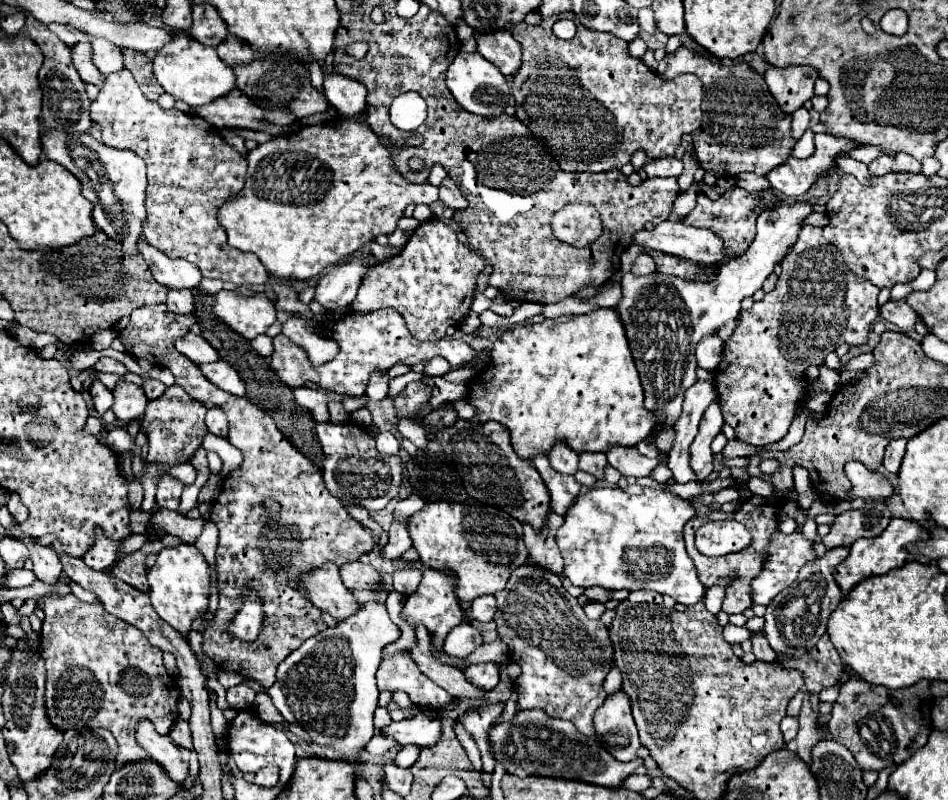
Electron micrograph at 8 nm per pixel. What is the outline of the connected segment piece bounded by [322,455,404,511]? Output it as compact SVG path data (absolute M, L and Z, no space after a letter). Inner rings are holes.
M398 455L384 457L384 461L392 467L392 471L326 471L326 463L324 463L322 477L324 477L324 483L328 485L328 491L334 497L338 497L340 501L360 505L368 511L380 511L400 493L402 479L404 479L404 475L402 475L404 473L404 461Z

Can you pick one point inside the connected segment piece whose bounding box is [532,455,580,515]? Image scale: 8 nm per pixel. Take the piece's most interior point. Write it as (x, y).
(564, 489)

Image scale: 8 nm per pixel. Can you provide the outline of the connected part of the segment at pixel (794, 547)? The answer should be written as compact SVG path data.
M800 531L772 537L766 551L768 561L764 563L764 571L752 581L752 601L760 605L768 605L782 589L792 585L802 565L814 559L812 541L804 539Z

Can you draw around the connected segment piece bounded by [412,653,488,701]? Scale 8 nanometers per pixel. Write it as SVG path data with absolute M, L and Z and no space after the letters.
M412 653L412 657L420 665L420 671L428 675L432 681L436 681L442 689L446 689L454 699L482 701L488 695L488 691L476 689L472 683L468 683L462 669L444 665L438 659L434 659L430 653Z

